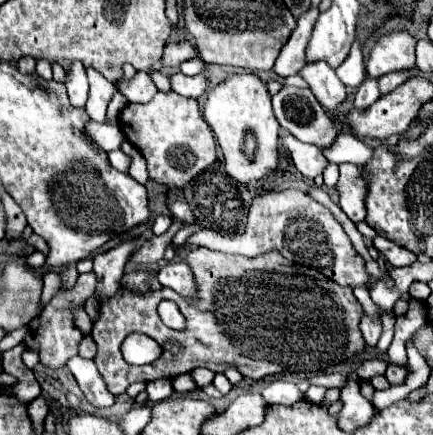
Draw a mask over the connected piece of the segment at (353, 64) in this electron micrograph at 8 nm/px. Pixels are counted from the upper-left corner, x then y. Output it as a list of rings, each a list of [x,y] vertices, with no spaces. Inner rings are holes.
[[[355,38],[348,57],[336,69],[336,75],[340,77],[340,81],[346,83],[346,87],[352,89],[356,89],[364,81],[366,71],[364,71],[363,53],[358,39]]]

